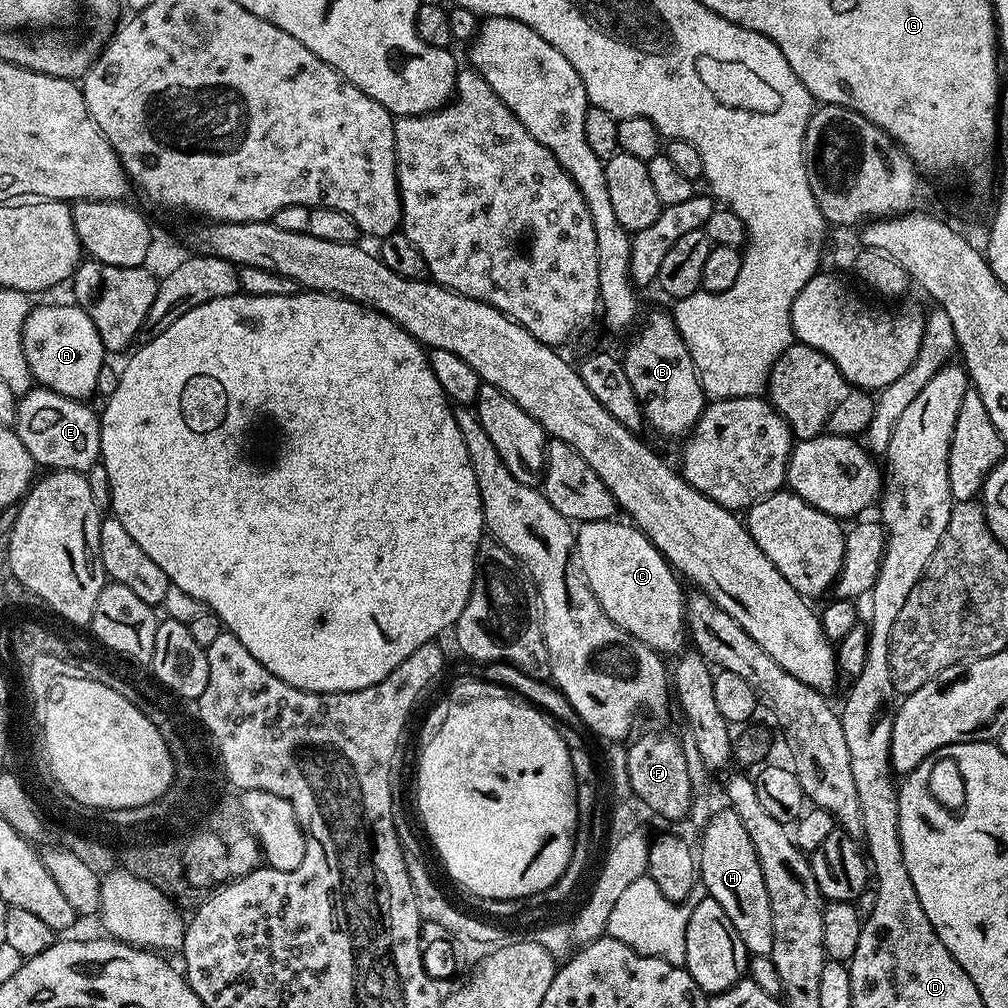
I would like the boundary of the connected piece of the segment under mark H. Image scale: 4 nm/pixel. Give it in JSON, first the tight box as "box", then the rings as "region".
{"box":[698,806,774,956],"region":[[[727,806],[721,808],[721,812],[709,818],[698,848],[698,876],[702,886],[704,882],[703,891],[726,910],[730,922],[734,922],[734,930],[738,930],[738,938],[742,938],[752,956],[771,956],[774,934],[770,898],[766,894],[766,882],[762,882],[758,854],[754,854],[754,842],[750,842],[742,818]]]}

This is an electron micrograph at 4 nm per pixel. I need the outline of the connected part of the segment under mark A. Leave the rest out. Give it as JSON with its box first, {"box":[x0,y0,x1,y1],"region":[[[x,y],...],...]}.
{"box":[22,302,106,400],"region":[[[72,302],[33,307],[24,322],[22,346],[32,379],[39,387],[71,400],[89,399],[88,395],[100,380],[100,367],[104,364],[106,353],[102,338],[98,338],[98,330],[84,308]]]}

